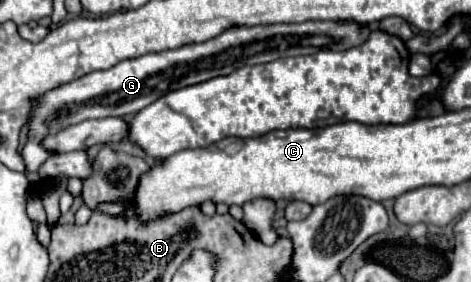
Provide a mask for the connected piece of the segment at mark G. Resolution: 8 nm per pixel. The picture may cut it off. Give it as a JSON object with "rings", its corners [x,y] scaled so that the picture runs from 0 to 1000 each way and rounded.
{"rings":[[[654,71],[641,85],[577,85],[577,92],[497,92],[488,106],[480,106],[471,128],[429,149],[429,156],[395,156],[386,170],[374,177],[348,177],[348,184],[327,184],[327,191],[301,191],[293,206],[272,206],[251,220],[246,234],[229,241],[229,248],[200,248],[166,284],[153,284],[144,298],[127,298],[110,319],[102,319],[98,333],[81,340],[68,355],[68,390],[59,411],[59,504],[47,525],[47,560],[55,582],[59,610],[76,610],[81,589],[106,560],[110,539],[102,539],[89,518],[89,496],[106,475],[123,475],[127,461],[178,433],[178,426],[204,426],[204,418],[229,418],[229,411],[276,411],[297,397],[301,383],[310,383],[314,369],[323,369],[327,355],[335,355],[340,340],[403,305],[403,298],[420,298],[459,270],[480,270],[522,227],[561,227],[561,220],[577,220],[586,206],[603,206],[603,199],[641,199],[641,191],[671,191],[675,177],[743,177],[756,163],[769,163],[781,135],[786,135],[786,99],[777,85],[760,85],[760,78],[739,78],[739,71],[701,71],[701,78],[675,78],[675,71]]]}

